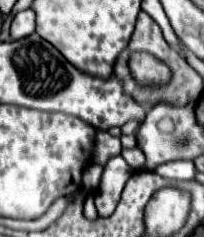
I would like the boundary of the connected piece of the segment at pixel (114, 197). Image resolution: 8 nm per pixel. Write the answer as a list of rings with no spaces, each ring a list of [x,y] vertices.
[[[111,157],[105,163],[101,185],[95,191],[95,207],[101,217],[109,217],[115,211],[127,177],[131,177],[131,167],[123,161],[123,157]]]

